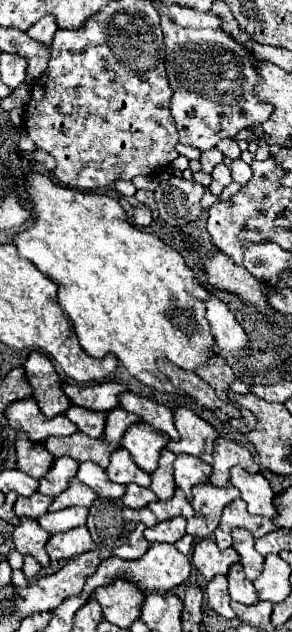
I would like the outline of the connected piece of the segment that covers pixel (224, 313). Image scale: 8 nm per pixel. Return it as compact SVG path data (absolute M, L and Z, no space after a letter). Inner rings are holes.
M209 290L209 298L205 300L207 306L207 322L211 326L211 332L215 336L217 348L223 352L235 354L235 346L247 346L247 336L241 328L241 324L235 320L235 316L229 312L229 308Z

